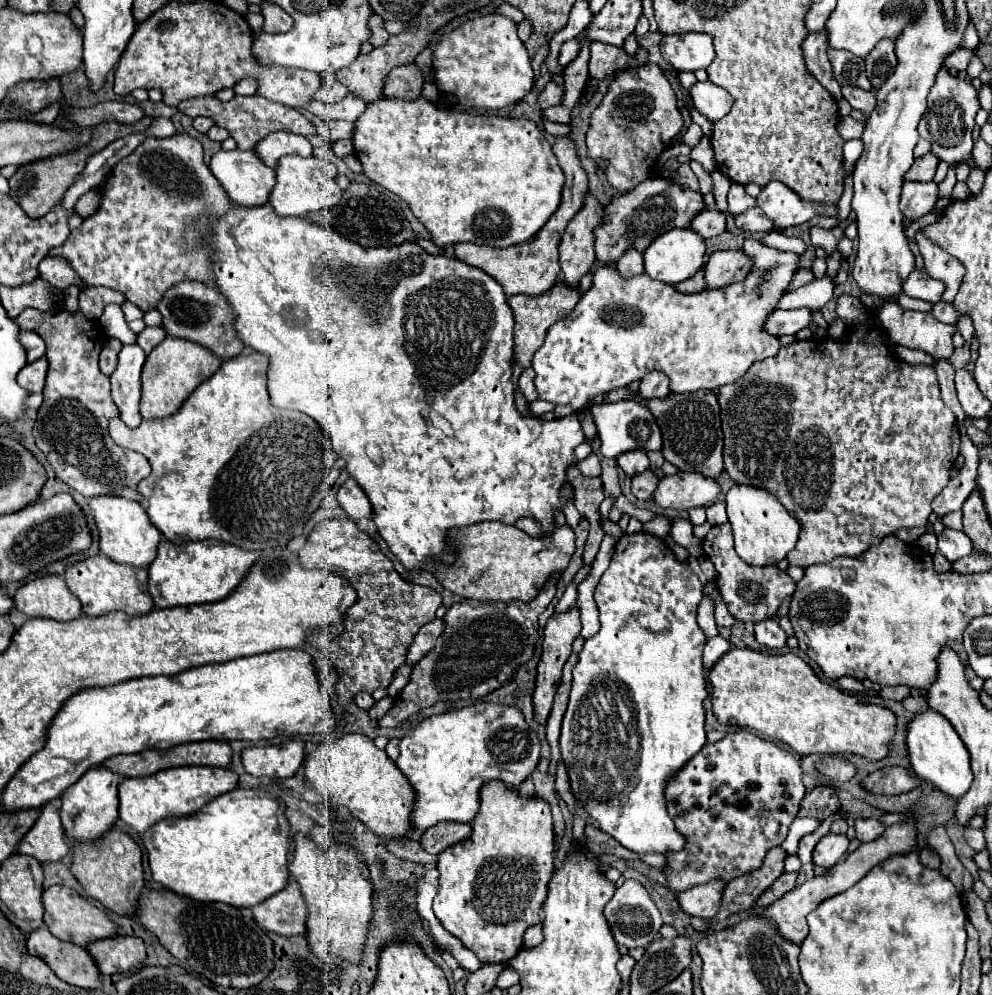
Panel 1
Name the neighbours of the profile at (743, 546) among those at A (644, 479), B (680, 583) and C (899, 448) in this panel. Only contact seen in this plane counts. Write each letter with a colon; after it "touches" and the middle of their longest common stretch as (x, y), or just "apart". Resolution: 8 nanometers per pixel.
A: apart
B: apart
C: touches (781, 505)

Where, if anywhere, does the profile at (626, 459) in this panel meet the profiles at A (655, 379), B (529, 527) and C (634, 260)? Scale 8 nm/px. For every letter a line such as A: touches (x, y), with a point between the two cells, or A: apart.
A: apart
B: apart
C: apart

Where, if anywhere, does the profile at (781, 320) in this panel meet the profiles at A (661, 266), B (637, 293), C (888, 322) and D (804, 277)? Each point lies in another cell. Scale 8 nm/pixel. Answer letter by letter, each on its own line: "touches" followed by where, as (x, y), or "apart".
A: apart
B: touches (766, 321)
C: apart
D: apart

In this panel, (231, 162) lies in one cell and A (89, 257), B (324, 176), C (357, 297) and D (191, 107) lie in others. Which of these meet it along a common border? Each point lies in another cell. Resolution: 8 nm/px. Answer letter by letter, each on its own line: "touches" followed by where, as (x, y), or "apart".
A: touches (219, 183)
B: touches (273, 186)
C: touches (248, 205)
D: touches (245, 150)

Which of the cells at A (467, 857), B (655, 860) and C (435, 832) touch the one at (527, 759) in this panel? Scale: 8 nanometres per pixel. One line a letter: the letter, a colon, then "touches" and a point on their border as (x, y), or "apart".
A: touches (481, 790)
B: apart
C: touches (442, 821)

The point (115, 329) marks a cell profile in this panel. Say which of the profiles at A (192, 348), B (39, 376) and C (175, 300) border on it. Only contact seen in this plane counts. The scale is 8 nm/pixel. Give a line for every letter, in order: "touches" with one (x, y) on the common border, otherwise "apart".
A: apart
B: apart
C: apart

